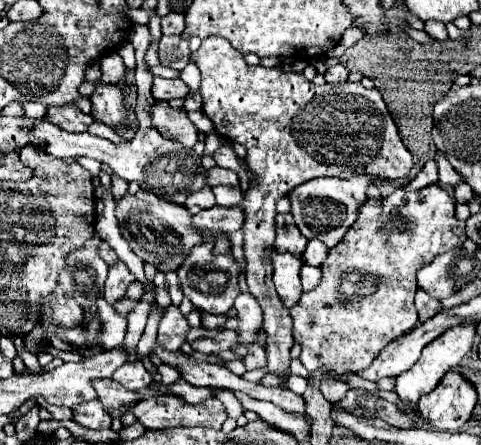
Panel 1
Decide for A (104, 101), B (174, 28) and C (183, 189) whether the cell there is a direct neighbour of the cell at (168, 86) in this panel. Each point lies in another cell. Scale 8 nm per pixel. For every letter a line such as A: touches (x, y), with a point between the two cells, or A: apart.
A: apart
B: apart
C: touches (150, 89)

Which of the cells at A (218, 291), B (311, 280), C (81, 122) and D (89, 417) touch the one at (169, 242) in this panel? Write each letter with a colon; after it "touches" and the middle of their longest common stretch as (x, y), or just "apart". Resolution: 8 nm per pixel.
A: touches (188, 254)
B: apart
C: apart
D: apart

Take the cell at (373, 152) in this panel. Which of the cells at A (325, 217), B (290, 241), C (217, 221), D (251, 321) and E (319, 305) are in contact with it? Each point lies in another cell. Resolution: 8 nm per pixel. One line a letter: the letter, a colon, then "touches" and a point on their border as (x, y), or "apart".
A: touches (336, 177)
B: touches (275, 229)
C: touches (244, 215)
D: touches (259, 306)
E: touches (292, 324)

